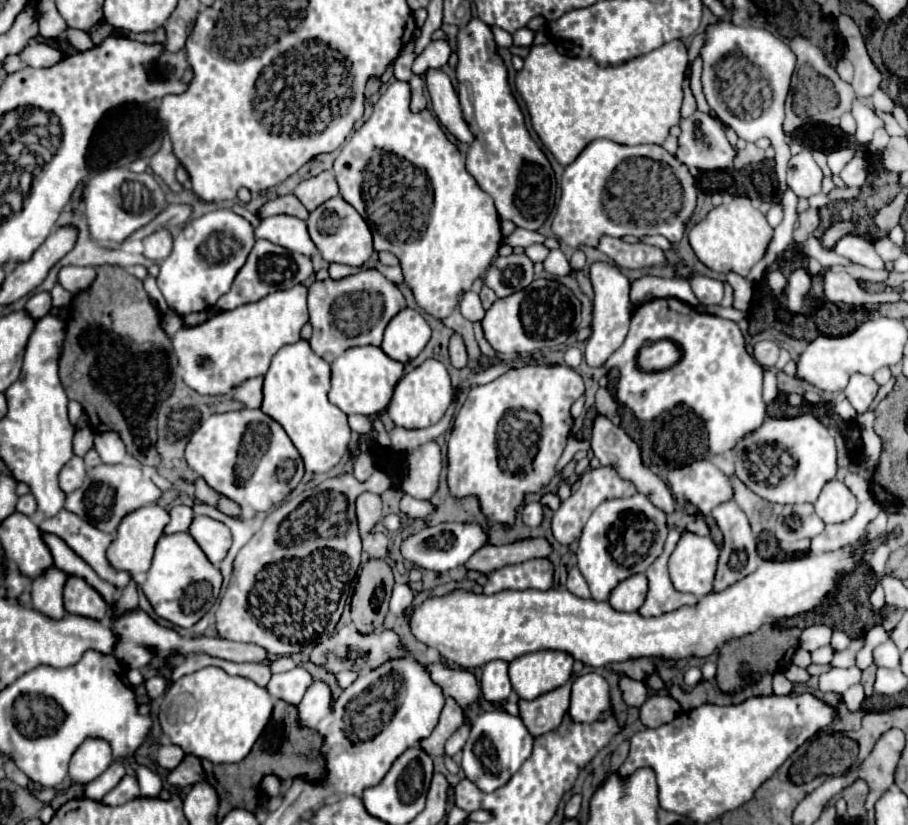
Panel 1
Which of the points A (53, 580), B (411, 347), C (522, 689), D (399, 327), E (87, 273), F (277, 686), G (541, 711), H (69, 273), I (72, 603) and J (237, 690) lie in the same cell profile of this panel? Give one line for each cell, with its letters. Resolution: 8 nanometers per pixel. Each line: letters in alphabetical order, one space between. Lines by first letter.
A
B D
C
E H
F
G
I
J

